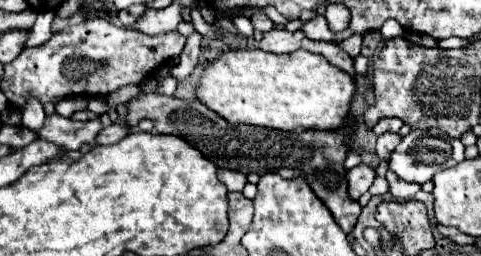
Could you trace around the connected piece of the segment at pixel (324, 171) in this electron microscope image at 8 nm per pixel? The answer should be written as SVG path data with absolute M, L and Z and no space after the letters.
M139 94L127 106L129 106L129 118L127 118L129 128L135 128L141 118L151 118L157 132L183 138L193 148L197 148L207 160L211 160L217 168L235 170L243 174L255 172L259 176L269 172L277 172L283 178L305 176L313 192L331 210L341 230L343 232L353 230L361 212L361 204L347 196L347 182L345 182L345 168L343 168L343 160L347 156L345 130L341 132L307 130L303 134L289 134L281 130L277 132L277 130L247 126L247 124L235 126L223 120L217 112L211 112L211 108L203 106L199 100L187 102L165 94Z

